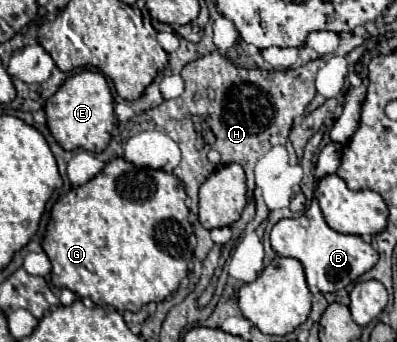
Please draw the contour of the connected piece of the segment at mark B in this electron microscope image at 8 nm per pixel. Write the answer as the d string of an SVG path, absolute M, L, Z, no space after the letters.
M316 198L300 217L280 219L272 227L270 243L272 243L272 249L276 251L276 255L298 259L304 267L308 285L318 289L320 293L334 293L334 291L344 289L346 285L354 283L360 275L370 271L378 261L378 253L362 237L342 235L328 227Z

